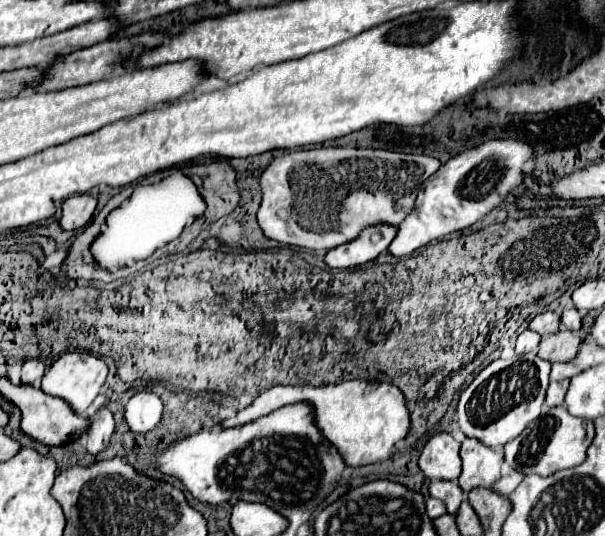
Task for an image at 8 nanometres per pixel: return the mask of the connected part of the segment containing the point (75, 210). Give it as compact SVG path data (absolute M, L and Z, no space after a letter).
M73 195L63 201L63 215L59 219L61 229L77 231L89 223L93 211L97 207L97 199L93 195Z

